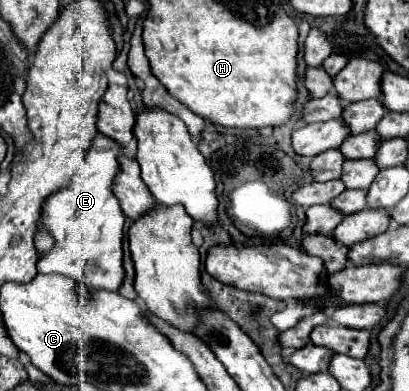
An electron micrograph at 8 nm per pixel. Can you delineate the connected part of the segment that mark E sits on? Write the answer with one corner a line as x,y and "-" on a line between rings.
98,133
86,151
84,163
72,175
70,183
44,201
42,221
38,227
46,227
54,235
56,247
36,263
38,273
68,275
80,283
82,295
86,295
90,289
116,291
124,279
122,227
126,217
116,195
112,195
114,179
122,171
122,155
126,155
126,151
120,143

